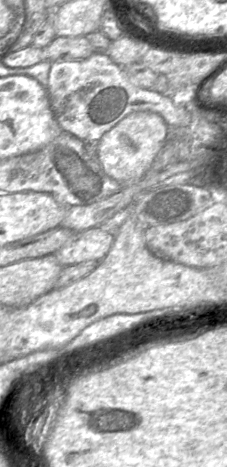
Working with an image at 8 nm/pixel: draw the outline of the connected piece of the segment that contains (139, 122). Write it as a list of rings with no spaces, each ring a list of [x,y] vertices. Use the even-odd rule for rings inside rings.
[[[149,111],[133,112],[100,138],[96,158],[106,175],[125,186],[144,177],[168,139],[169,127],[160,115]]]

